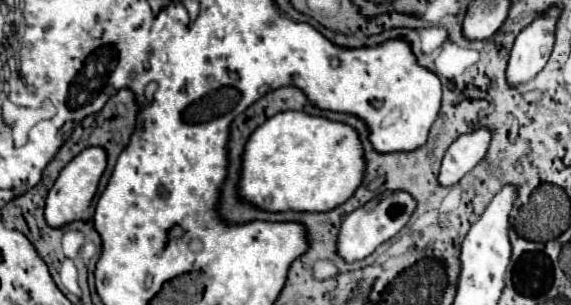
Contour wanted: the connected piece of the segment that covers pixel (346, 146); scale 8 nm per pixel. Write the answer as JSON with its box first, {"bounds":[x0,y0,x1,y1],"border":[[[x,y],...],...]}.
{"bounds":[240,111,366,211],"border":[[[282,111],[250,135],[244,161],[240,195],[268,211],[330,211],[348,201],[366,171],[362,141],[354,127],[304,111]]]}

